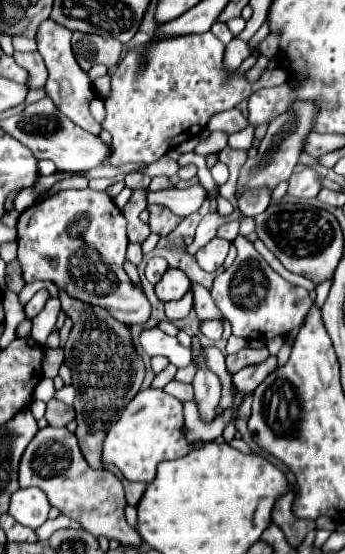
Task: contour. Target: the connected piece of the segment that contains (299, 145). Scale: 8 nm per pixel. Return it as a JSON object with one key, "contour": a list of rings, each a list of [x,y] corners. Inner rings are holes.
{"contour":[[[295,101],[289,111],[281,113],[277,119],[273,119],[269,123],[269,129],[267,129],[267,135],[263,137],[261,141],[261,147],[259,147],[259,153],[255,157],[249,157],[247,163],[243,165],[241,169],[241,175],[239,175],[239,183],[237,183],[237,195],[241,189],[255,189],[255,187],[275,187],[279,185],[281,181],[287,181],[295,169],[295,165],[299,163],[299,157],[303,153],[303,145],[305,145],[305,139],[307,135],[313,131],[313,125],[315,125],[315,117],[319,113],[319,107],[315,101]]]}

